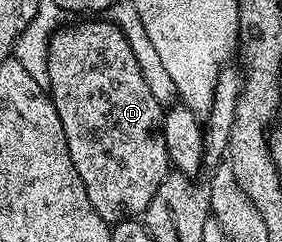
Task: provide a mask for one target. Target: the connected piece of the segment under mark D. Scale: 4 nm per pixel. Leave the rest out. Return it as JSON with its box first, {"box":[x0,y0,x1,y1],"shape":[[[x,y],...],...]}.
{"box":[47,20,170,224],"shape":[[[80,20],[77,26],[61,25],[60,29],[48,41],[48,84],[47,91],[54,108],[58,112],[58,120],[62,120],[62,132],[66,132],[66,144],[70,148],[70,160],[74,160],[74,168],[78,168],[78,176],[82,176],[82,184],[86,184],[86,196],[90,196],[90,204],[94,204],[94,212],[102,216],[110,224],[125,222],[127,218],[139,219],[144,210],[154,200],[154,192],[158,192],[158,184],[170,173],[170,163],[166,152],[166,142],[162,140],[160,119],[162,107],[154,96],[150,96],[150,88],[146,88],[146,80],[142,77],[142,68],[138,68],[138,60],[134,60],[134,52],[126,40],[126,36],[112,21]]]}

